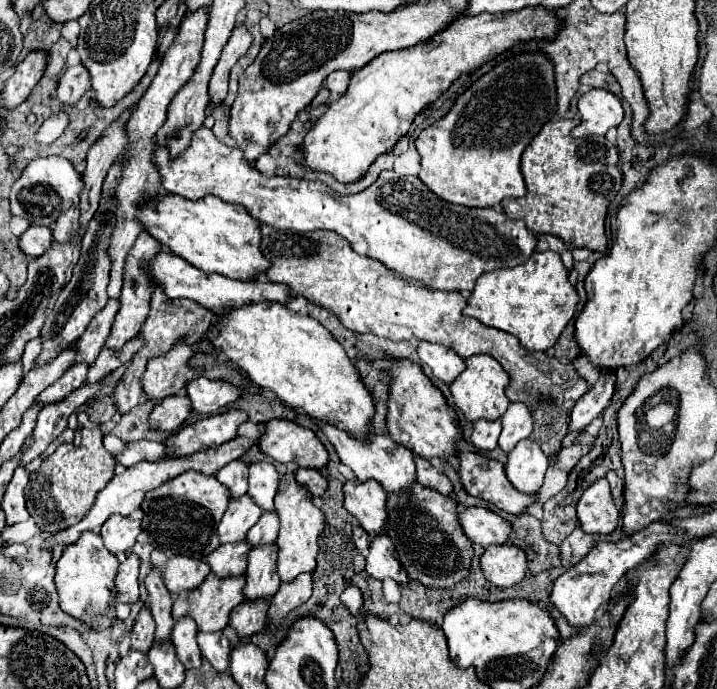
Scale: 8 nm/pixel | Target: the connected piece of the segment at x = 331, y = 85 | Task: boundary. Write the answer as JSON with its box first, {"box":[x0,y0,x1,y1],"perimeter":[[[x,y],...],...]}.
{"box":[323,71,351,93],"perimeter":[[[335,71],[335,73],[329,73],[329,77],[327,77],[327,81],[325,81],[323,87],[327,87],[331,93],[343,93],[343,89],[347,89],[349,77],[351,77],[349,71]]]}

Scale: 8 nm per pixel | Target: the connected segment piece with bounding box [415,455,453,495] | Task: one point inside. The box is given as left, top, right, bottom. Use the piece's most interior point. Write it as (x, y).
(427, 475)

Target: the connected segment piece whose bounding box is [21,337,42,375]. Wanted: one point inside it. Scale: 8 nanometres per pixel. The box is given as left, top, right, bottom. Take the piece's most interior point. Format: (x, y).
(32, 349)

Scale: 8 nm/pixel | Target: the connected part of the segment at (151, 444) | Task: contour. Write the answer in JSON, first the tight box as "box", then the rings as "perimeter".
{"box":[117,441,167,467],"perimeter":[[[131,441],[131,443],[125,443],[123,451],[119,451],[117,455],[117,461],[125,467],[131,467],[135,463],[141,463],[141,461],[159,461],[163,457],[167,457],[167,451],[165,451],[165,445],[163,443],[155,443],[155,441]]]}

